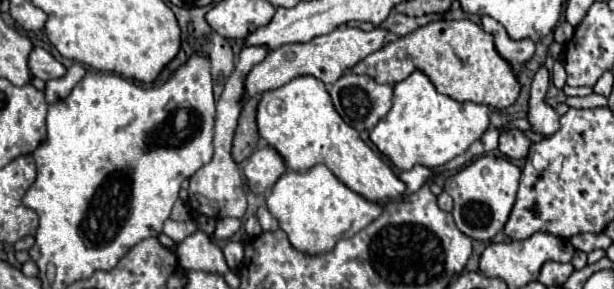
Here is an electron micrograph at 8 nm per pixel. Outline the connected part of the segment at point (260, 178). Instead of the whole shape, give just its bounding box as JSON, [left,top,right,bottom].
[245,146,287,194]

